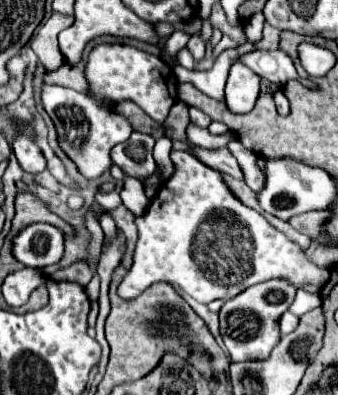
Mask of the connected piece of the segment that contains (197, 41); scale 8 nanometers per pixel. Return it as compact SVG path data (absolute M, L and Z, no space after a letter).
M200 32L190 36L190 40L188 40L188 48L190 48L190 52L192 52L194 60L196 60L196 62L200 62L200 60L202 60L202 56L204 56L204 48L206 48L204 40L200 38Z

